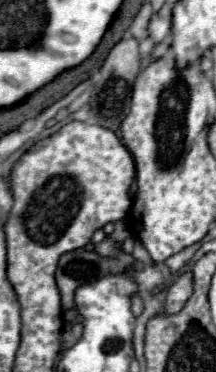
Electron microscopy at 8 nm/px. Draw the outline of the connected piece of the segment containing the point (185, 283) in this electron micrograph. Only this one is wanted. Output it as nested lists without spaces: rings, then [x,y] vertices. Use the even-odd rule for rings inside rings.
[[[190,272],[182,274],[182,278],[170,286],[168,294],[166,294],[166,300],[164,300],[164,310],[168,314],[174,314],[174,312],[180,312],[186,304],[186,300],[190,298],[192,294],[192,276]]]

